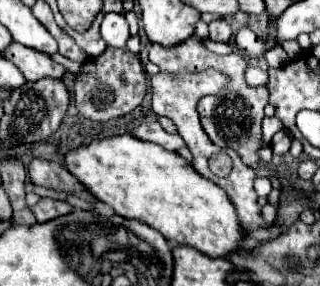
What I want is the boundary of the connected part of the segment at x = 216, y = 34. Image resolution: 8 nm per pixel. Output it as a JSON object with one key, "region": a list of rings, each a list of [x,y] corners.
{"region":[[[212,20],[210,22],[210,40],[228,42],[230,36],[232,36],[232,28],[226,20]]]}

